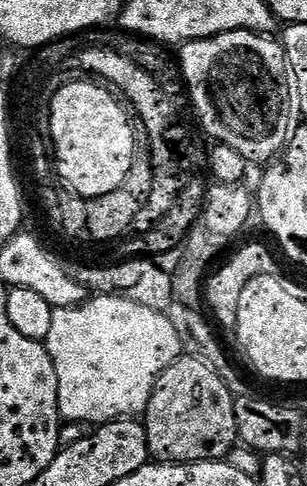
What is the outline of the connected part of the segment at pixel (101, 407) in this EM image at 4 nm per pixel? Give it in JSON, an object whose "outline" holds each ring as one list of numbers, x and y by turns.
{"outline":[[98,294,78,307,55,308,52,312,54,317,44,345,58,376,59,412,65,421,94,422,93,425,99,426,143,415,157,378,183,355,178,334,167,313,150,310,124,296]]}

